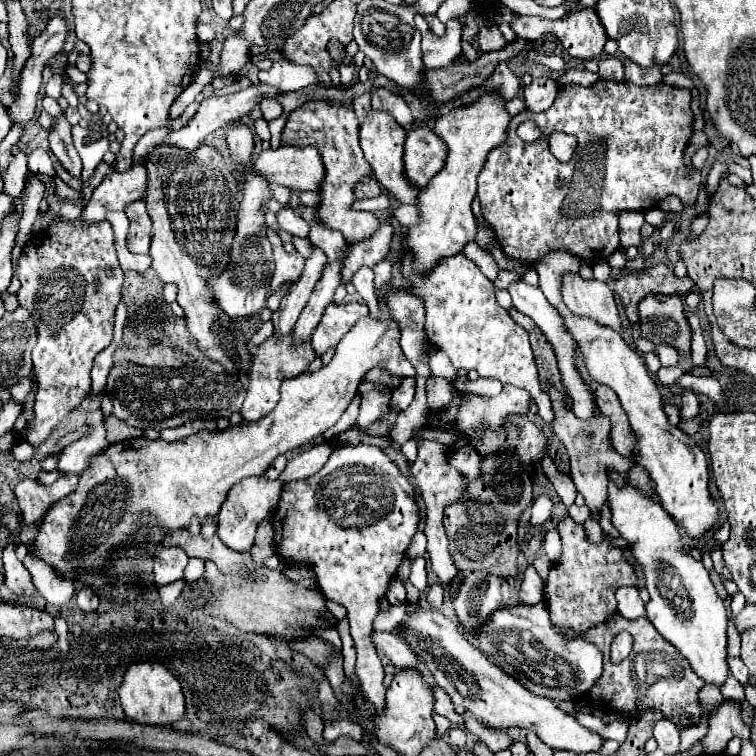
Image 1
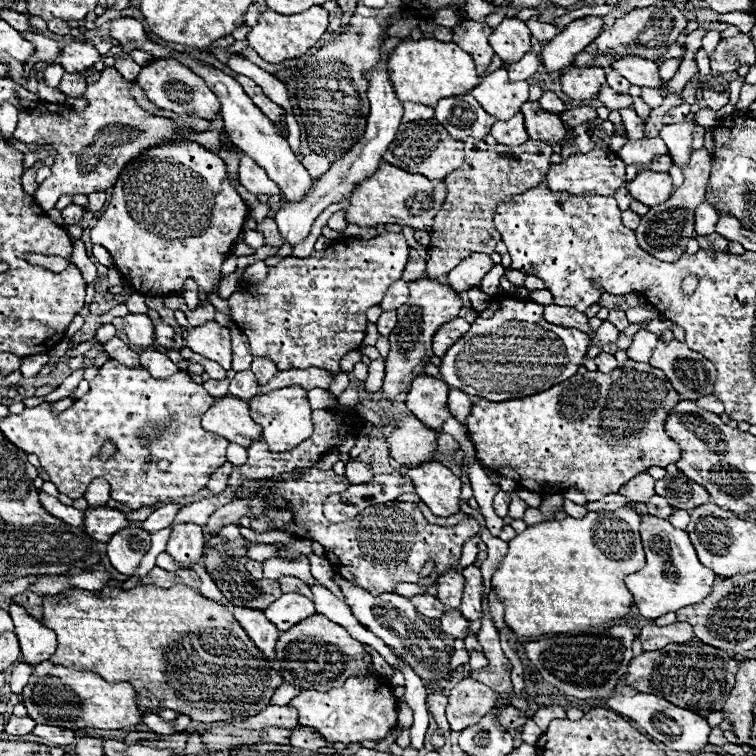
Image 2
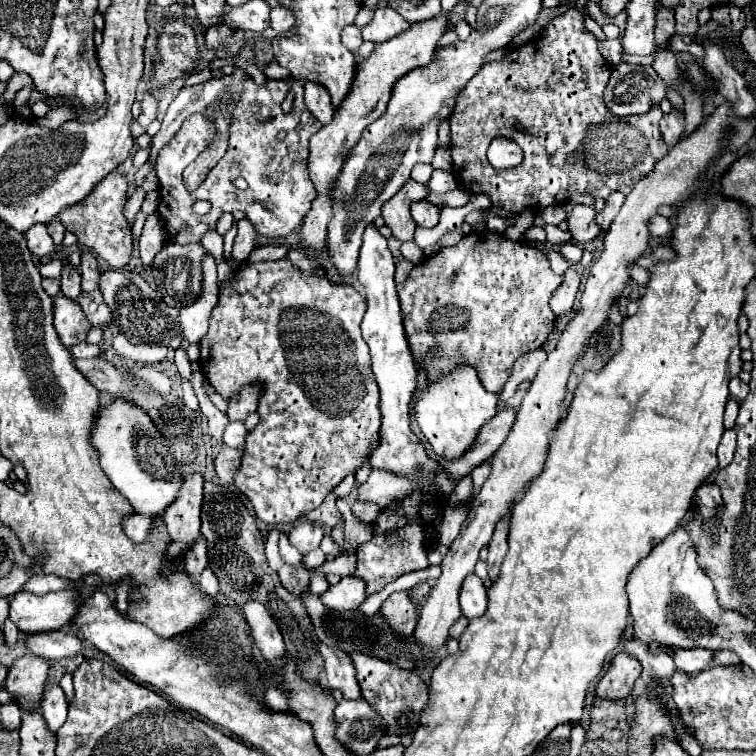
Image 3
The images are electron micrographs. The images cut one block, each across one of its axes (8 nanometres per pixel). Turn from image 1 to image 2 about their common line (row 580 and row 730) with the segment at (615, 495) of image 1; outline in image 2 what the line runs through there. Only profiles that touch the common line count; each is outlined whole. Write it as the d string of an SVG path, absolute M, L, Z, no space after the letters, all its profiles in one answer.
M638 692L634 696L610 696L606 700L606 704L614 712L618 712L622 716L628 716L634 722L638 722L654 740L664 742L674 752L700 752L708 744L710 724L706 722L706 718L702 718L694 712L688 712L684 708L678 708L672 702L668 702L664 698L658 698L654 694Z

